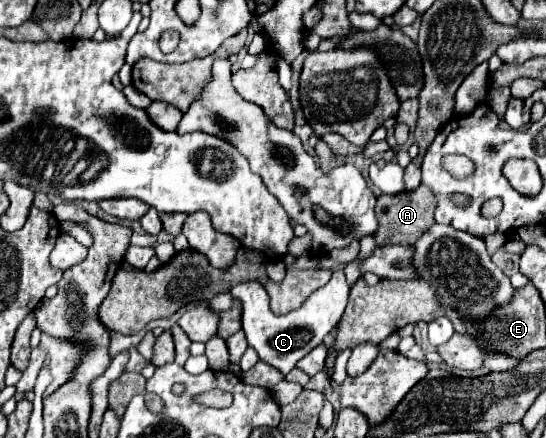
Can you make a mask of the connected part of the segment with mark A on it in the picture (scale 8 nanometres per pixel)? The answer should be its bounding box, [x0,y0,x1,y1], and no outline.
[374,185,434,246]

